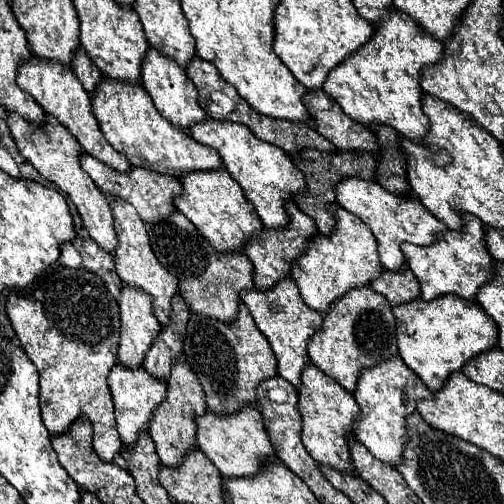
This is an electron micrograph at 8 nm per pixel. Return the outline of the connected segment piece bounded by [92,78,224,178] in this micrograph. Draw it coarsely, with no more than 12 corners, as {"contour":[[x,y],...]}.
{"contour":[[104,78],[92,112],[132,166],[182,178],[220,154],[142,86]]}

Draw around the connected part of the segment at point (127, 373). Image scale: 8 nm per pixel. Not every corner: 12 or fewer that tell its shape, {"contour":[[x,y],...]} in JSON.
{"contour":[[110,370],[116,426],[126,448],[148,432],[166,382],[128,370]]}

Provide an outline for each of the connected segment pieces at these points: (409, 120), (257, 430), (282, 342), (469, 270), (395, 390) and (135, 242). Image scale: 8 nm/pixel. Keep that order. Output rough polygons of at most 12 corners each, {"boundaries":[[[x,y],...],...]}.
{"boundaries":[[[392,8],[322,90],[422,142],[420,78],[442,42]],[[258,408],[196,420],[198,448],[224,478],[276,460]],[[292,278],[244,292],[278,358],[278,376],[300,388],[306,346],[324,316]],[[464,216],[430,246],[402,246],[422,300],[474,302],[496,278],[484,224]],[[390,358],[364,370],[354,392],[356,438],[398,466],[408,416],[432,398]],[[114,200],[116,272],[154,298],[168,326],[174,278],[150,248],[134,206]]]}

